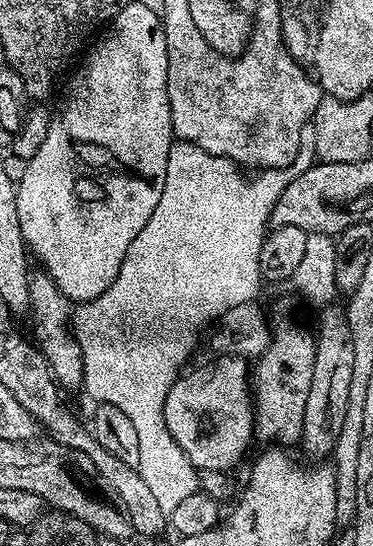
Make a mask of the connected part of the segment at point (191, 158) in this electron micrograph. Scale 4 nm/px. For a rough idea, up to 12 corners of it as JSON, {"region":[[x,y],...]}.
{"region":[[172,143],[161,202],[74,309],[85,393],[137,430],[163,512],[200,491],[165,426],[199,335],[256,299],[281,190]]}

